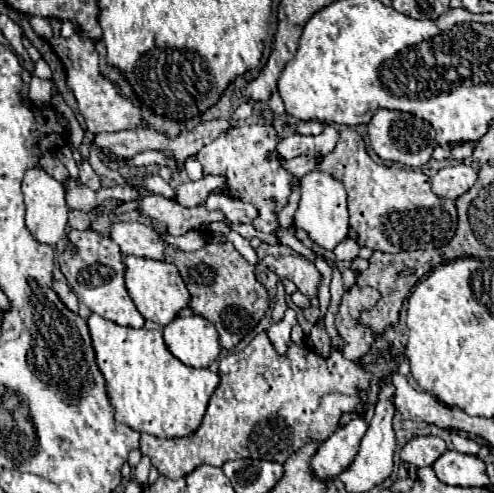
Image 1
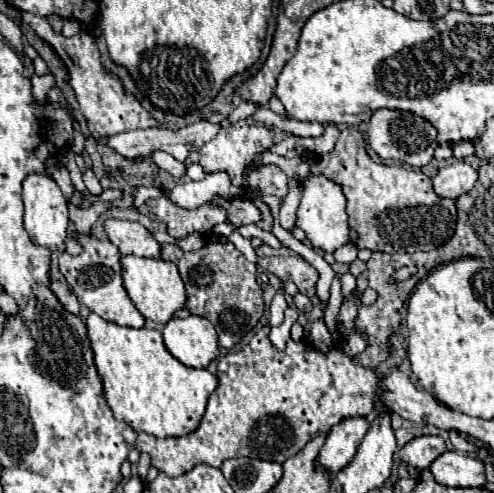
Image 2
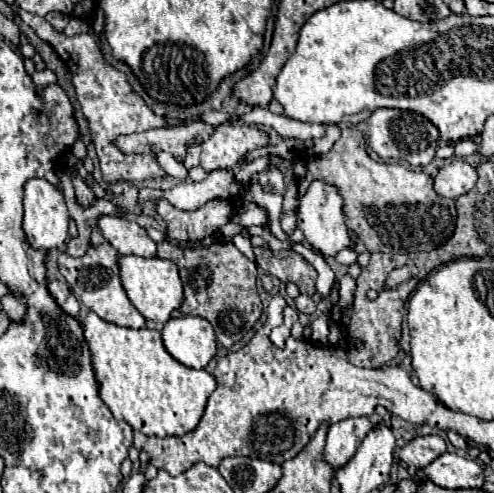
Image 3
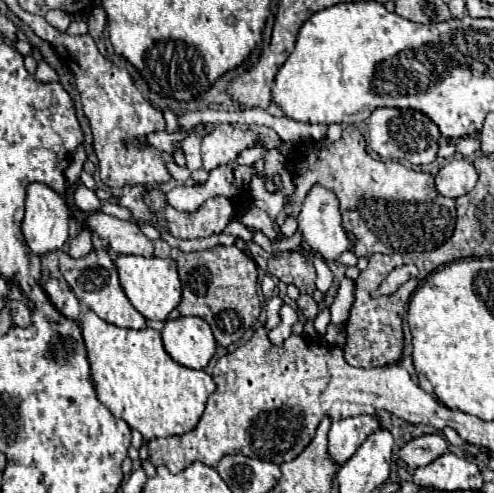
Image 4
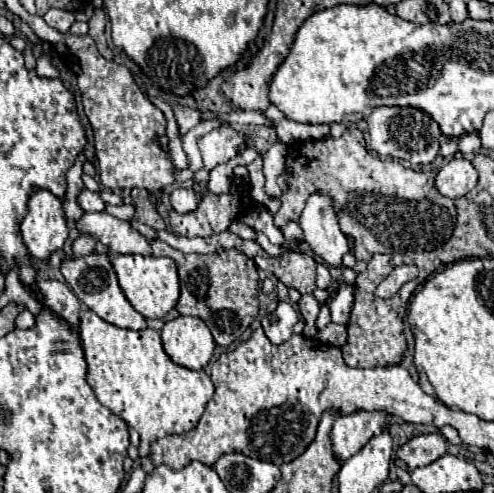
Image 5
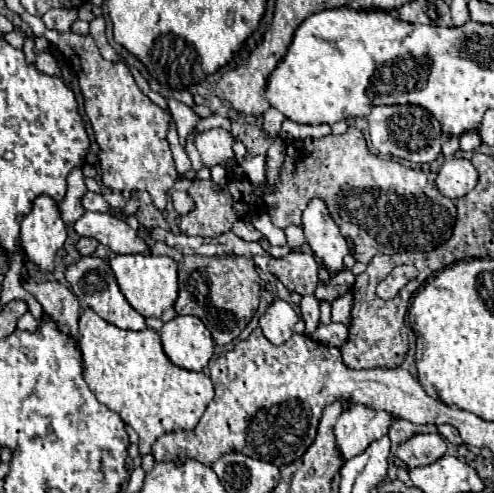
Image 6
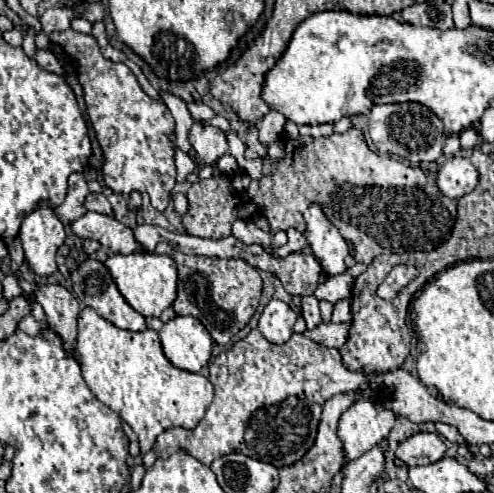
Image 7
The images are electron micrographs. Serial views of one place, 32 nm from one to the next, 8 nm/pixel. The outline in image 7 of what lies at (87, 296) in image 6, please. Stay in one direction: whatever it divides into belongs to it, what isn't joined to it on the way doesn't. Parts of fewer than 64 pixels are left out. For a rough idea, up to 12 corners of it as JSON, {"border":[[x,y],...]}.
{"border":[[102,262],[72,272],[76,298],[124,330],[146,330]]}

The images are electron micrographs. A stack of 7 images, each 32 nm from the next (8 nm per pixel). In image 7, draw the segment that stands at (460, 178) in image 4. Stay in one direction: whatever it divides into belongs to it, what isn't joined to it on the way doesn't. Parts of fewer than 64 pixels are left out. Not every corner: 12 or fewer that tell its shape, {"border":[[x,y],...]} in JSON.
{"border":[[454,156],[438,172],[438,188],[462,198],[478,184],[470,158]]}

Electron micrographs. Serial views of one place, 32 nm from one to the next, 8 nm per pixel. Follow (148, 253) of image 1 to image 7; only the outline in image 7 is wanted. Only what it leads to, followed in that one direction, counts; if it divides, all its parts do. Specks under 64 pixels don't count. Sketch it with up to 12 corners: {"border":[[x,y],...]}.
{"border":[[86,212],[70,228],[116,254],[140,250],[132,228]]}

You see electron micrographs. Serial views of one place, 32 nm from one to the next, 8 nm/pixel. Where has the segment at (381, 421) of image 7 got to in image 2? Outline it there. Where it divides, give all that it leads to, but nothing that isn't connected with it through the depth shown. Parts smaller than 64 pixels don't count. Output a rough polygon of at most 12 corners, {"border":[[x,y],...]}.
{"border":[[346,418],[326,436],[318,464],[342,470],[370,424]]}

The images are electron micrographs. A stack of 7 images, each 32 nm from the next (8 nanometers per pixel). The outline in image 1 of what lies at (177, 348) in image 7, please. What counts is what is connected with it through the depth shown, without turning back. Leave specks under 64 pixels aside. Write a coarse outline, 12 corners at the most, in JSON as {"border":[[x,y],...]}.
{"border":[[202,316],[174,318],[164,342],[182,364],[208,368],[218,332]]}

